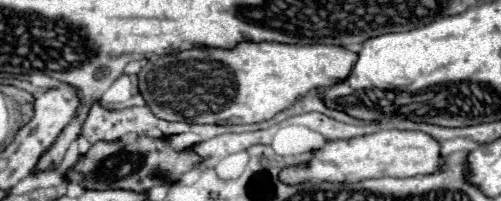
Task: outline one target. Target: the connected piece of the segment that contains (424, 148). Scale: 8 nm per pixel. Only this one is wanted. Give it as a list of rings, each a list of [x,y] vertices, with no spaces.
[[[380,130],[376,134],[358,136],[350,140],[326,142],[322,148],[314,150],[314,156],[308,164],[288,166],[278,178],[284,184],[302,184],[302,182],[360,182],[366,178],[410,178],[418,174],[432,174],[440,168],[440,144],[424,132],[406,132],[406,130]]]

